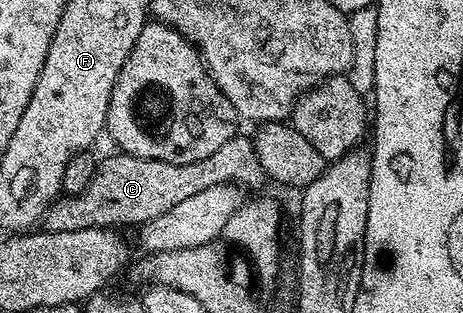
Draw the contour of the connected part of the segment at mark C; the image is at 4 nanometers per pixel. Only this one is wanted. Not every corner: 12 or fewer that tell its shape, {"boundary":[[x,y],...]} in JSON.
{"boundary":[[244,135],[195,163],[123,152],[48,232],[140,227],[207,187],[267,181]]}

